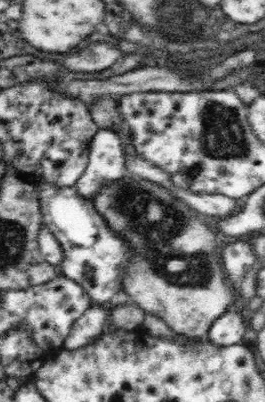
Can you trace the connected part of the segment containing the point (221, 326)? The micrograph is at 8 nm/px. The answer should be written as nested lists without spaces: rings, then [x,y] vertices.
[[[228,310],[218,319],[214,319],[207,332],[207,341],[218,347],[230,347],[244,341],[246,320],[239,310]]]

